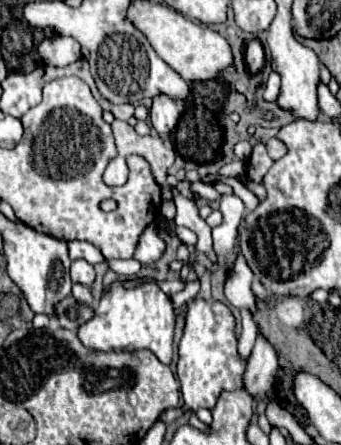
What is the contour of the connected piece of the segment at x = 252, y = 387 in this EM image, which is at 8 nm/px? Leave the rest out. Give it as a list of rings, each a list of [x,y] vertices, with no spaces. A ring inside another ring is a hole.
[[[258,335],[252,355],[248,359],[246,371],[242,375],[242,385],[258,401],[266,401],[266,393],[272,389],[278,371],[278,357],[274,347]]]

